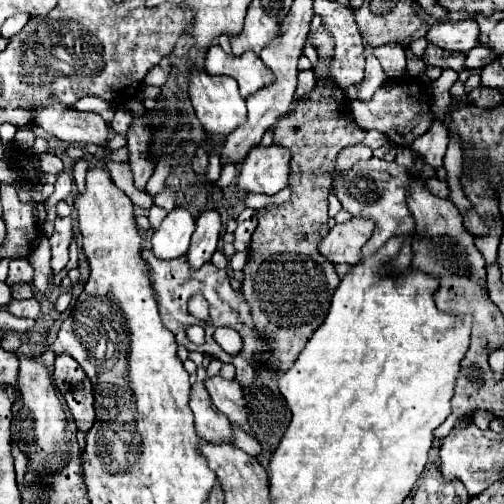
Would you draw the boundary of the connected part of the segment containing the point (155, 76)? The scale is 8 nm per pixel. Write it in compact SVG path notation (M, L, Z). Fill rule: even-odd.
M163 58L157 66L153 66L147 76L145 76L145 84L153 84L153 86L163 86L167 82L167 76L169 76L169 58Z

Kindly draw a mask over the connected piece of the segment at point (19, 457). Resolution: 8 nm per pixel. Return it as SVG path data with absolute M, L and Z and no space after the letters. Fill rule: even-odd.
M13 448L13 460L15 460L17 482L19 482L19 484L23 484L23 476L25 476L25 468L27 468L27 456L25 456L21 450Z

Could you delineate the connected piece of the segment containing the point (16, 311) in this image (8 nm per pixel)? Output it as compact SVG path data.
M35 298L31 300L11 300L9 302L9 312L13 316L27 316L27 318L37 318L39 316L39 302Z

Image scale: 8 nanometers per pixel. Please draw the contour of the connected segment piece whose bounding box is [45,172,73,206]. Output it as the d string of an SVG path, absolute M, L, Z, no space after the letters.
M63 172L57 182L55 182L55 192L49 196L49 200L45 200L45 206L57 206L59 200L65 200L73 190L73 178L71 174Z

